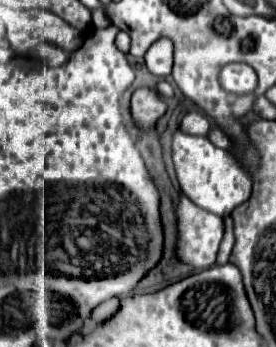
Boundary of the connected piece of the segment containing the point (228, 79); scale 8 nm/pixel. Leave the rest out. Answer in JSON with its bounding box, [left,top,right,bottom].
[219,63,257,95]

